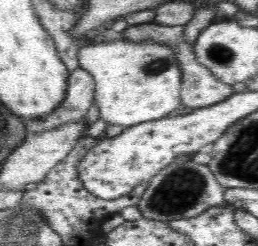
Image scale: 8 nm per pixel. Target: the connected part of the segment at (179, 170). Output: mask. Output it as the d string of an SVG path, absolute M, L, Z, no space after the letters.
M187 161L174 163L163 168L150 180L141 196L138 209L144 218L168 223L180 218L192 218L202 214L212 206L222 206L225 199L225 187L220 186L208 165Z

